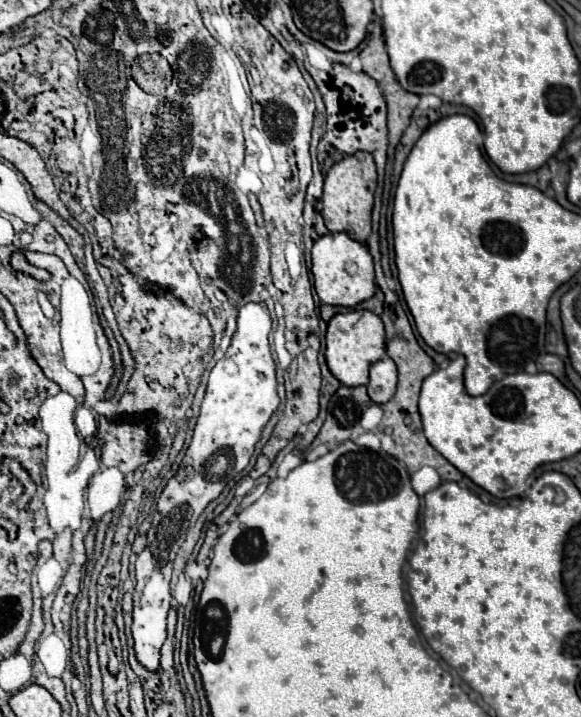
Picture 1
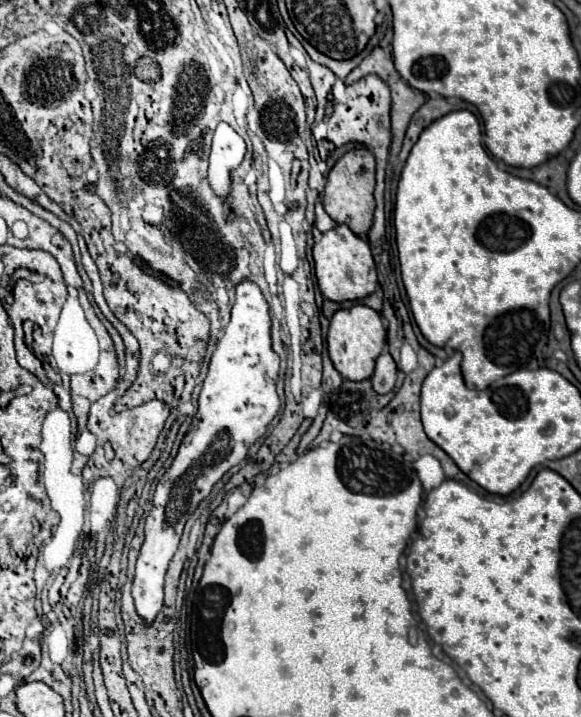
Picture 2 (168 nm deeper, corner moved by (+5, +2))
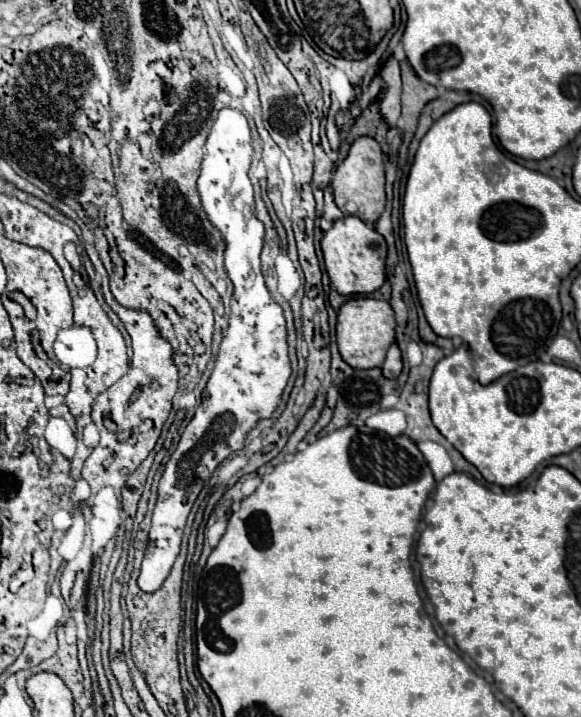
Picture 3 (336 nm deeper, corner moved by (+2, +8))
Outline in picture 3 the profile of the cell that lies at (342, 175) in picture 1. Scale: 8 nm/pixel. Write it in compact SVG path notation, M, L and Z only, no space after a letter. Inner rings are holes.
M358 137L352 147L348 157L336 167L334 179L332 179L332 189L334 189L334 199L338 209L344 215L356 215L368 225L372 225L384 211L386 203L386 191L384 191L384 155L376 139L372 137Z

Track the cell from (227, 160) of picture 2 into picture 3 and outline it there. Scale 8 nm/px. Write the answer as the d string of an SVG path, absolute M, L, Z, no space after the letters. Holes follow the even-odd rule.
M220 109L206 145L202 171L196 181L202 207L208 221L224 239L224 269L234 285L230 299L230 325L220 343L214 371L202 393L196 415L182 433L158 485L158 501L152 513L150 541L144 553L138 585L146 593L154 593L168 577L180 551L188 513L208 483L214 469L230 453L242 449L244 437L260 421L274 413L282 391L292 375L286 343L286 321L282 307L272 299L260 271L260 251L264 245L264 223L256 217L254 189L248 179L252 159L252 135L248 119L236 109Z

